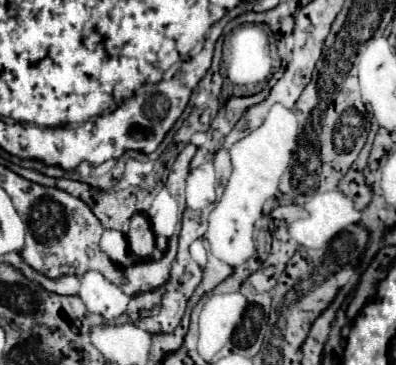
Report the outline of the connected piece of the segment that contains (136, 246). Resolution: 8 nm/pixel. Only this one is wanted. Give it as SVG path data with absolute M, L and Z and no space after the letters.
M135 214L131 218L131 228L127 232L127 240L129 240L129 248L131 252L139 258L151 258L155 252L155 234L149 226L149 220L143 214Z

